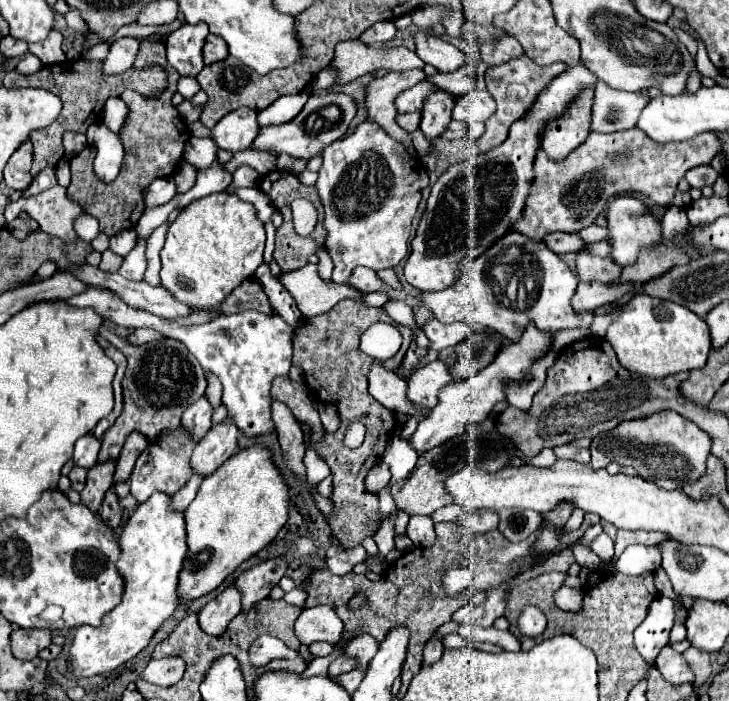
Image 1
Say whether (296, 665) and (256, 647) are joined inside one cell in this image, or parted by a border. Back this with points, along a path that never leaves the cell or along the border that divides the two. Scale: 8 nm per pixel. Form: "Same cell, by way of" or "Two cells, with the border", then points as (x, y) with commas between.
Two cells, with the border (261, 668), (263, 666), (266, 666), (268, 663), (270, 663), (270, 661), (273, 661), (274, 659), (295, 659), (298, 655)

